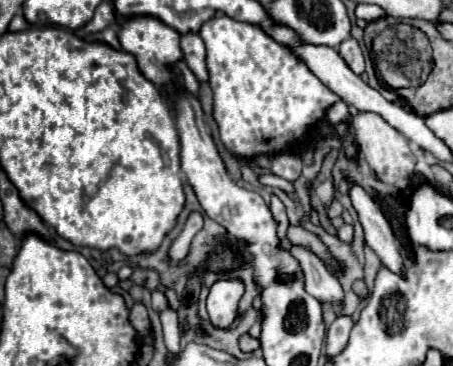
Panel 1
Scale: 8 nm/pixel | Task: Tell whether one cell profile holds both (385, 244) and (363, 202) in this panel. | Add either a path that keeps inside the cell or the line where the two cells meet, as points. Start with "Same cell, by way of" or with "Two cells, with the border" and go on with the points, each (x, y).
Same cell, by way of (368, 224)

